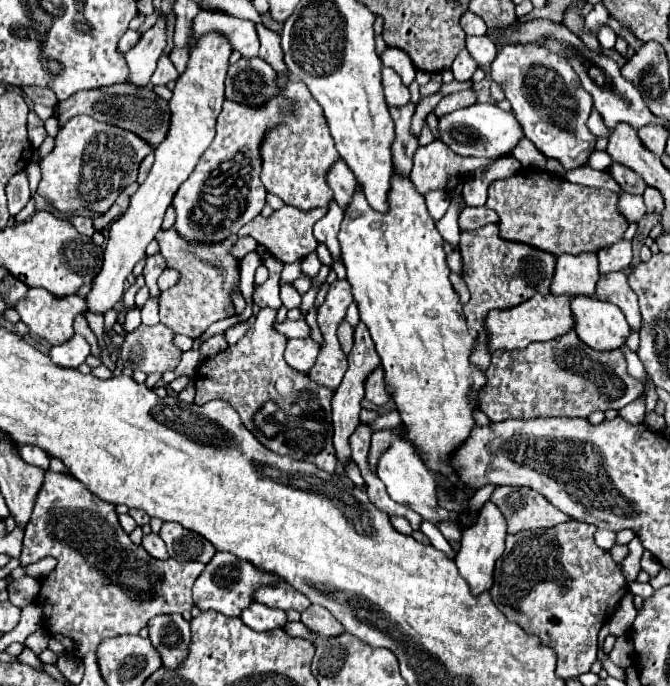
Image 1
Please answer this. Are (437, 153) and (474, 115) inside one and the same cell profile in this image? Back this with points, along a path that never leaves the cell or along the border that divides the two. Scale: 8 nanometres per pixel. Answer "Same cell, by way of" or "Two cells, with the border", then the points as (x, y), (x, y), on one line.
Two cells, with the border (441, 141), (447, 145), (447, 148), (450, 148), (459, 156), (477, 157), (494, 161)

